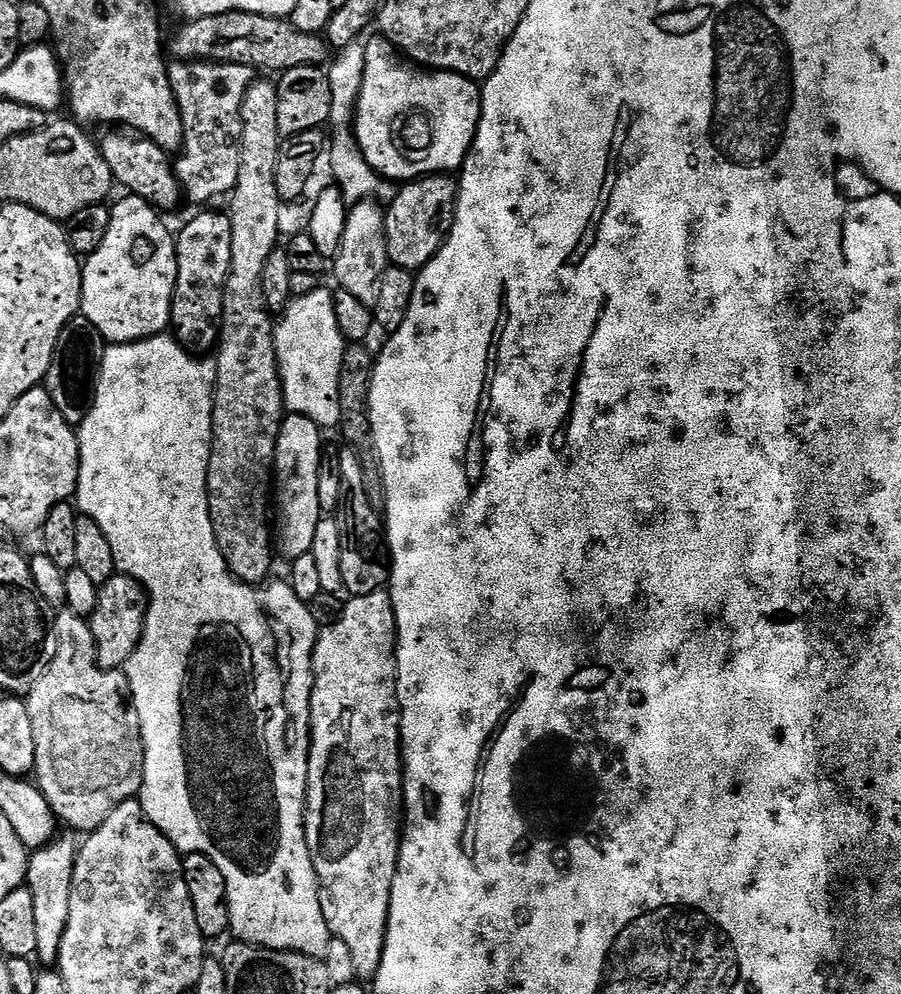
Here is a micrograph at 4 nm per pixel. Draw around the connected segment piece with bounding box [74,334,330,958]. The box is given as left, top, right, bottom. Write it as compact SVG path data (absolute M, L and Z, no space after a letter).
M172 334L152 336L149 340L135 340L132 344L108 344L105 347L104 357L98 369L96 397L92 399L92 409L88 411L88 416L78 426L80 473L76 483L75 507L83 515L88 516L94 522L98 522L98 527L102 529L102 534L106 534L106 539L110 542L110 550L114 554L117 573L134 577L148 594L148 613L144 615L144 633L140 639L140 644L136 647L134 654L128 659L126 665L130 703L138 714L138 722L142 730L142 742L144 743L144 781L140 787L138 799L142 810L146 814L146 818L150 818L150 822L154 822L154 826L158 826L158 830L162 830L162 834L166 834L166 838L170 838L170 842L176 847L177 852L181 854L190 852L206 854L206 858L210 858L210 862L214 862L214 866L218 866L218 870L222 870L222 878L226 878L226 894L228 895L228 909L230 910L228 926L231 935L236 935L233 937L237 941L255 944L258 948L273 948L283 952L301 952L307 956L323 958L328 949L330 933L328 923L324 917L320 880L316 877L314 862L310 858L310 850L306 842L306 830L304 829L304 811L308 801L308 749L312 746L312 651L316 645L318 625L316 625L312 617L311 607L305 601L296 597L294 590L287 582L280 582L280 584L265 582L259 586L253 586L244 583L243 580L239 580L228 569L226 558L214 538L214 526L210 522L210 506L208 505L208 463L212 453L212 397L216 394L216 361L212 358L204 361L195 360L187 351L191 352Z

